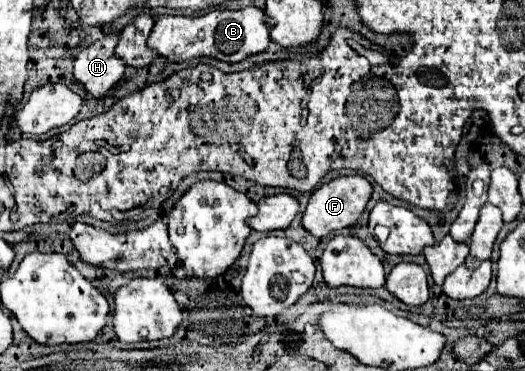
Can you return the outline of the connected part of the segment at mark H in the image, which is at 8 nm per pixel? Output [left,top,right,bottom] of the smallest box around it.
[73,33,125,97]

